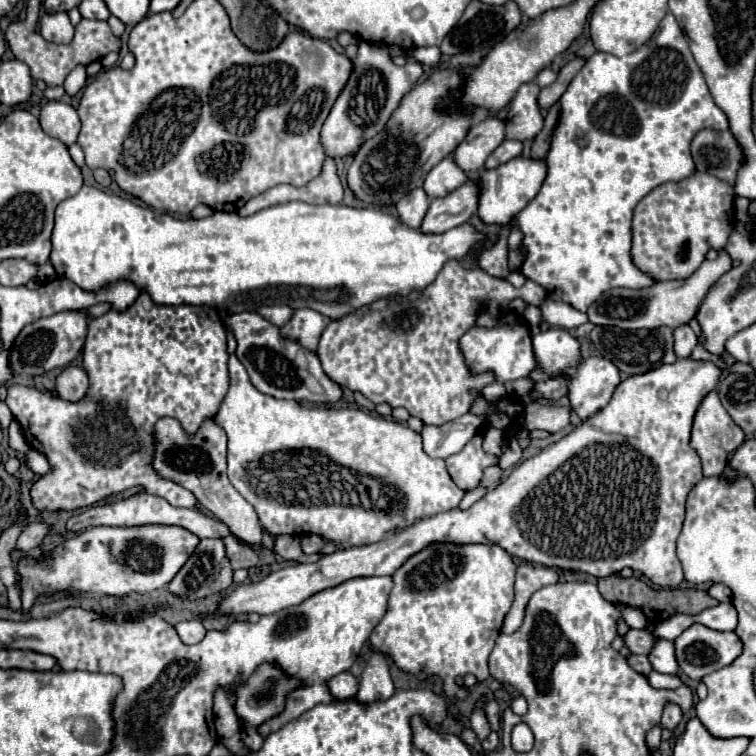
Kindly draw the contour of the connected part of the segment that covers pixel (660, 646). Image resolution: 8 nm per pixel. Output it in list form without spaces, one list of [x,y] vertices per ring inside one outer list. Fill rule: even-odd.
[[[654,636],[654,640],[656,640],[656,648],[652,648],[652,652],[648,654],[650,664],[654,666],[656,672],[676,674],[678,664],[674,658],[674,644],[670,640],[660,640],[658,636]]]

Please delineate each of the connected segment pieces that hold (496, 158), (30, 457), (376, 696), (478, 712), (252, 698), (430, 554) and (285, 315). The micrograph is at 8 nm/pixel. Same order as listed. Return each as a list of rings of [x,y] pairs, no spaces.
[[[504,140],[504,142],[488,156],[484,168],[488,168],[488,170],[490,170],[490,168],[496,168],[496,166],[500,166],[500,164],[504,164],[504,162],[508,162],[508,160],[520,156],[520,152],[522,152],[522,142]]]
[[[28,450],[28,452],[24,454],[24,464],[26,464],[34,474],[40,474],[40,476],[50,470],[50,464],[48,464],[46,456],[44,456],[42,452],[38,452],[38,450]]]
[[[376,652],[372,654],[362,678],[360,678],[360,690],[356,698],[362,704],[372,704],[376,700],[388,700],[394,692],[394,684],[390,680],[388,664],[384,660],[384,654]]]
[[[484,698],[478,700],[472,708],[472,714],[470,714],[470,728],[476,732],[476,738],[478,742],[484,742],[486,736],[490,734],[490,724],[484,716]]]
[[[262,664],[262,666],[258,668],[258,672],[252,674],[252,678],[250,678],[246,684],[242,684],[242,686],[236,688],[236,698],[238,698],[238,700],[236,700],[234,712],[238,714],[238,718],[244,720],[242,740],[244,740],[244,744],[246,744],[252,752],[258,752],[258,750],[262,748],[262,742],[264,742],[262,736],[256,732],[256,728],[258,728],[262,722],[270,720],[272,716],[280,714],[280,712],[284,710],[286,696],[288,696],[294,688],[298,688],[298,686],[300,686],[300,684],[298,684],[296,680],[288,678],[280,668],[276,668],[276,666],[272,666],[272,664]]]
[[[434,544],[424,552],[410,556],[392,576],[394,586],[388,596],[388,608],[384,618],[370,634],[370,642],[376,650],[388,654],[394,664],[416,676],[418,680],[426,680],[438,676],[444,684],[444,694],[450,700],[464,700],[468,696],[468,688],[458,684],[458,678],[466,674],[474,674],[476,680],[486,680],[488,672],[488,656],[494,648],[496,636],[500,634],[504,616],[508,614],[514,600],[514,574],[516,564],[512,556],[500,546],[492,544]]]
[[[266,306],[266,308],[258,308],[258,312],[266,318],[266,320],[272,320],[272,324],[276,326],[284,326],[288,324],[288,320],[292,320],[292,312],[294,308],[288,308],[288,306]]]

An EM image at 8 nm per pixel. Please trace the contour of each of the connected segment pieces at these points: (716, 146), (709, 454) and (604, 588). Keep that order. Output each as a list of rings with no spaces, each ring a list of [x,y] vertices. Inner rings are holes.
[[[700,130],[692,140],[692,158],[700,172],[708,172],[730,186],[736,184],[736,172],[744,164],[744,152],[730,130]]]
[[[712,390],[700,404],[696,416],[694,416],[694,426],[692,426],[692,438],[690,444],[692,448],[698,452],[698,456],[702,458],[702,466],[704,466],[704,476],[718,476],[726,462],[728,462],[728,454],[734,452],[742,442],[744,442],[744,430],[740,426],[734,424],[734,420],[728,416],[728,412],[724,410],[718,392]]]
[[[614,574],[614,576],[608,576],[608,578],[600,578],[600,594],[608,600],[608,602],[614,602],[614,604],[626,604],[626,606],[634,606],[634,608],[640,608],[646,618],[650,622],[662,622],[666,620],[666,614],[672,616],[672,614],[688,614],[688,616],[696,616],[700,614],[702,610],[710,608],[710,606],[716,606],[718,600],[710,598],[706,590],[700,590],[700,588],[672,588],[672,590],[654,590],[650,588],[646,582],[638,580],[638,578],[620,578],[620,574]]]

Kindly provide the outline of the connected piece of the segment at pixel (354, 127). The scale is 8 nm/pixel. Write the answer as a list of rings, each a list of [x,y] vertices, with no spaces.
[[[358,44],[358,56],[354,58],[352,76],[332,106],[320,134],[320,144],[326,156],[344,158],[360,150],[364,140],[376,136],[384,130],[384,124],[390,120],[392,112],[398,108],[404,94],[408,94],[423,74],[420,63],[410,60],[404,66],[394,66],[386,46],[380,44]]]

